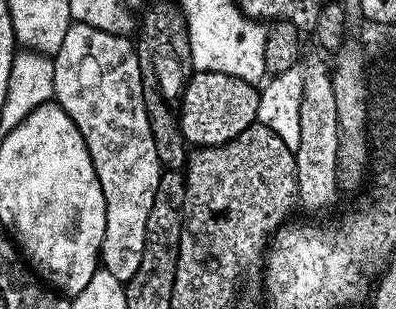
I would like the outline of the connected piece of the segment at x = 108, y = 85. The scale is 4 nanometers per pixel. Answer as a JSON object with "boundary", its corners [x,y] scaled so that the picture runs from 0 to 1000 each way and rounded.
{"boundary":[[[189,65],[164,104],[164,133],[136,175],[134,197],[136,327],[194,401],[230,495],[245,583],[265,634],[265,764],[255,848],[278,887],[316,919],[346,880],[346,854],[356,854],[356,816],[366,803],[366,712],[376,712],[386,621],[396,621],[407,560],[386,427],[376,414],[376,375],[366,362],[351,178],[328,120],[278,110],[247,78],[230,74],[227,84],[220,71]]]}

